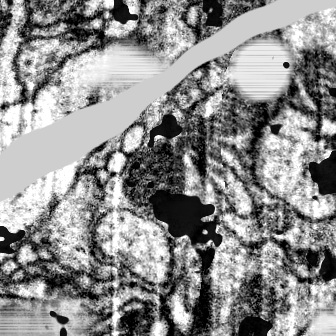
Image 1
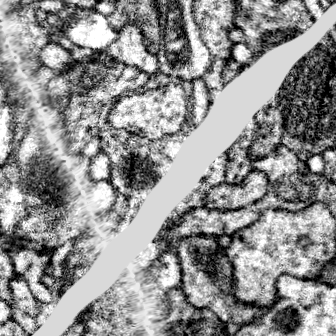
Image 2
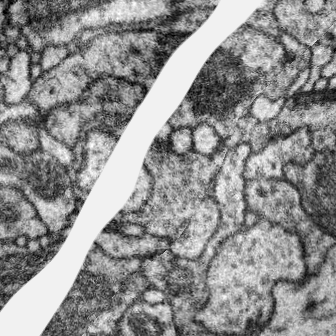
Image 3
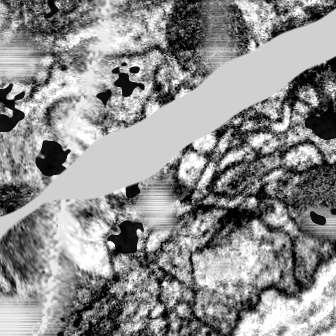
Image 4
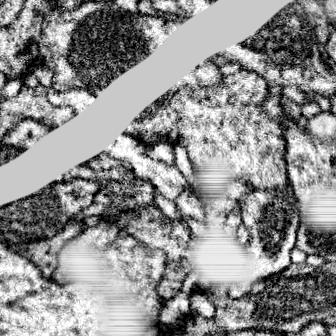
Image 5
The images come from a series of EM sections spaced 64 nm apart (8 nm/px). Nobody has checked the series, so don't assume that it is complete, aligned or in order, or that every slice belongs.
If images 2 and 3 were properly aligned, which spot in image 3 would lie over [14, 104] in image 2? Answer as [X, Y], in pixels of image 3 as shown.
[114, 16]

